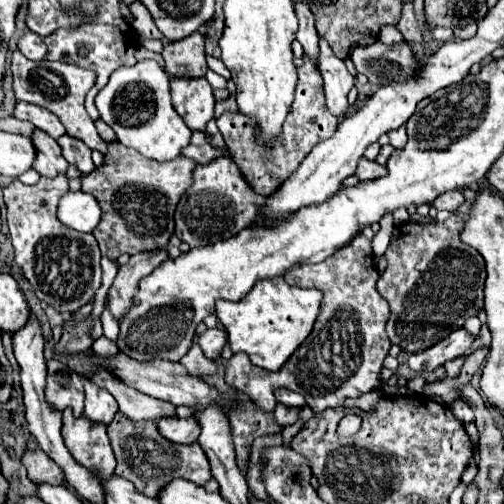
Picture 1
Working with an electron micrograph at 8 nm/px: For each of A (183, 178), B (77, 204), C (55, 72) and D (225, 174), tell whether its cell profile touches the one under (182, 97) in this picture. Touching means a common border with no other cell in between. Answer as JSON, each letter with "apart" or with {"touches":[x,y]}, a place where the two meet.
{"A":"apart","B":"apart","C":"apart","D":"apart"}

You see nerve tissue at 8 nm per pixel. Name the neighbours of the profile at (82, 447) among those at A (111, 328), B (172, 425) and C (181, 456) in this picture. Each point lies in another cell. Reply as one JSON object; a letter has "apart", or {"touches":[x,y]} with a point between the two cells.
{"A":"apart","B":"apart","C":{"touches":[112,449]}}

